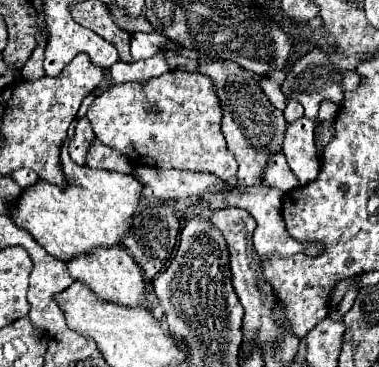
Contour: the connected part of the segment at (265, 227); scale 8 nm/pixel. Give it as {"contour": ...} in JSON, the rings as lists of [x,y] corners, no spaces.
{"contour":[[[238,186],[238,190],[232,190],[232,192],[226,192],[224,200],[220,200],[216,196],[216,192],[206,192],[202,198],[206,198],[210,202],[210,208],[222,208],[222,206],[238,206],[238,208],[244,208],[248,210],[254,220],[256,220],[256,230],[254,230],[254,248],[256,252],[262,256],[262,258],[268,258],[272,254],[280,254],[280,256],[294,256],[294,254],[302,253],[308,254],[308,256],[317,256],[324,248],[321,244],[300,244],[296,242],[288,232],[286,232],[286,226],[284,226],[284,220],[282,220],[282,192],[276,190],[276,188],[268,188],[268,186],[254,186],[254,188],[246,188],[246,186]]]}

